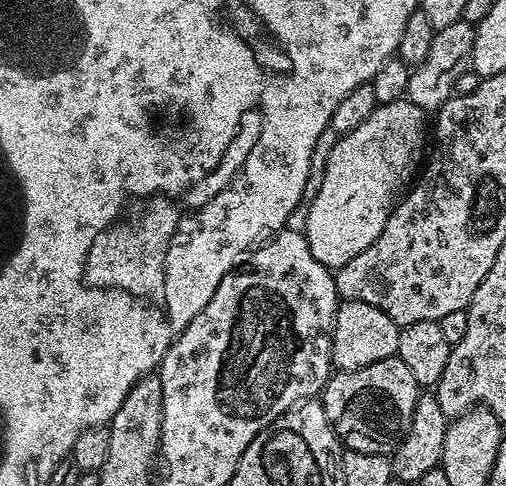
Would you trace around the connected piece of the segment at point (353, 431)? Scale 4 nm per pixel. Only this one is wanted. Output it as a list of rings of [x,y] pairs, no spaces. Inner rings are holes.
[[[398,357],[379,359],[379,363],[371,363],[367,367],[359,367],[355,371],[334,372],[326,383],[319,400],[325,407],[325,414],[335,431],[337,440],[345,449],[363,451],[371,455],[392,454],[393,450],[400,445],[405,434],[411,427],[411,415],[415,411],[419,386],[415,375],[411,375],[407,363]]]

